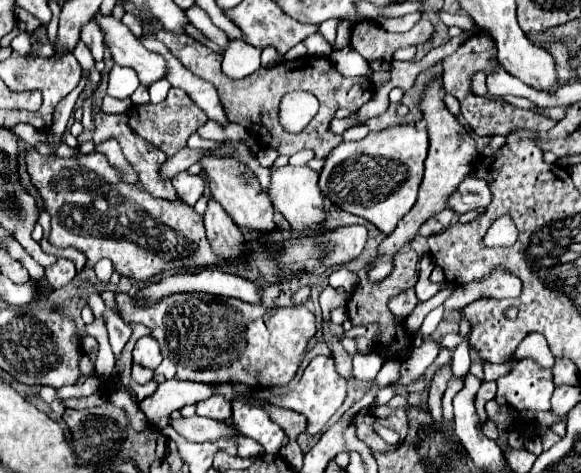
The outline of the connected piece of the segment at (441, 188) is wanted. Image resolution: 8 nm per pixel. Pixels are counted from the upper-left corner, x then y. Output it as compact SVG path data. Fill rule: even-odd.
M436 80L428 86L424 100L420 102L420 110L424 114L424 120L428 124L428 136L430 136L430 148L428 148L428 158L426 158L426 172L424 172L424 180L420 186L420 194L418 194L418 202L412 208L412 212L408 212L396 226L396 230L386 236L382 240L382 244L378 246L376 256L370 260L370 270L368 270L368 280L372 284L382 282L394 268L394 256L404 250L406 246L410 246L410 242L414 240L414 236L418 234L420 226L436 216L438 212L442 212L446 208L448 202L448 194L452 194L452 190L456 190L456 186L470 174L470 170L474 168L474 162L478 158L476 152L476 142L472 138L472 134L458 122L458 118L454 114L450 114L444 106L444 92L442 92L442 84Z

